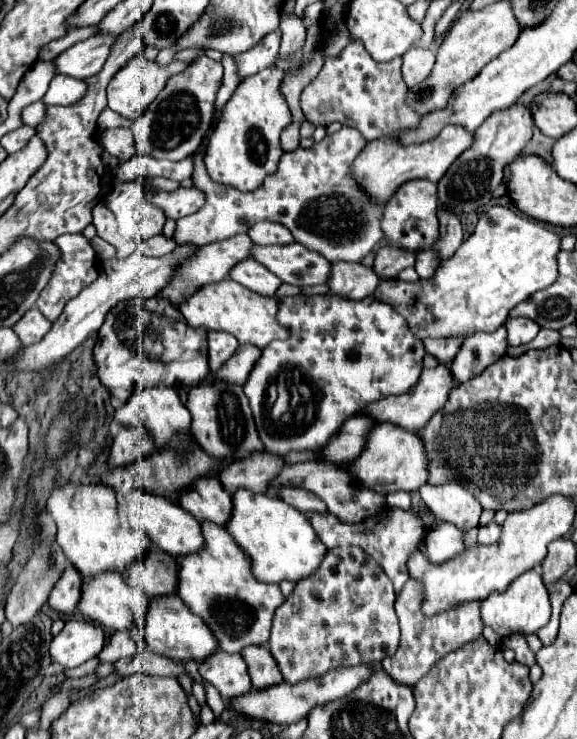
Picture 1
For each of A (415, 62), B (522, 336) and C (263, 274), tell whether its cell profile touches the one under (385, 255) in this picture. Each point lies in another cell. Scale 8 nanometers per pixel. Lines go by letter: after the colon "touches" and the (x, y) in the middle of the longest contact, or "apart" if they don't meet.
A: apart
B: apart
C: apart

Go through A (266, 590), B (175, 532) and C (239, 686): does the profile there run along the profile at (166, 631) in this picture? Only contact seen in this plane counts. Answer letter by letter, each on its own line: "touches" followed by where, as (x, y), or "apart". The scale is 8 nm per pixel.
A: touches (198, 617)
B: apart
C: touches (208, 654)

